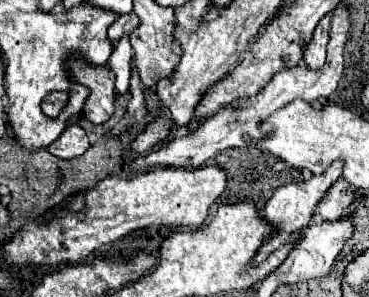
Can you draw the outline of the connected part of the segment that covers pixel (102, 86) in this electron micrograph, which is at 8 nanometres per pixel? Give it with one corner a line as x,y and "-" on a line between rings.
83,60
71,62
73,80
85,84
91,94
85,100
83,114
93,124
103,124
113,114
113,98
115,98
115,74
105,66
89,66

